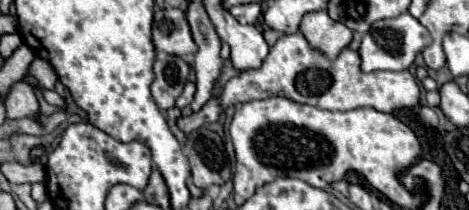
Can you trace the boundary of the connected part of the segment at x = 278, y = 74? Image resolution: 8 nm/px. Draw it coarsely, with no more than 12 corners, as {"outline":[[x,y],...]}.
{"outline":[[302,33],[282,35],[176,125],[188,135],[228,105],[296,103],[390,113],[418,105],[410,71],[362,73],[356,51],[328,59]]}

